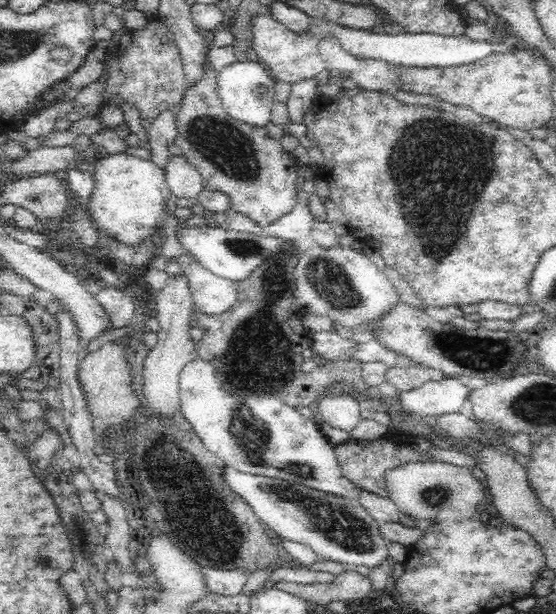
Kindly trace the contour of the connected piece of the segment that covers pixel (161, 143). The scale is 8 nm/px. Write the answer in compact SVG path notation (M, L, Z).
M169 110L163 111L155 119L151 119L151 121L141 119L141 127L145 129L145 133L149 137L147 144L151 150L149 159L153 163L157 163L163 169L163 172L165 171L167 159L172 156L168 145L176 137L177 125L175 119L176 116Z

